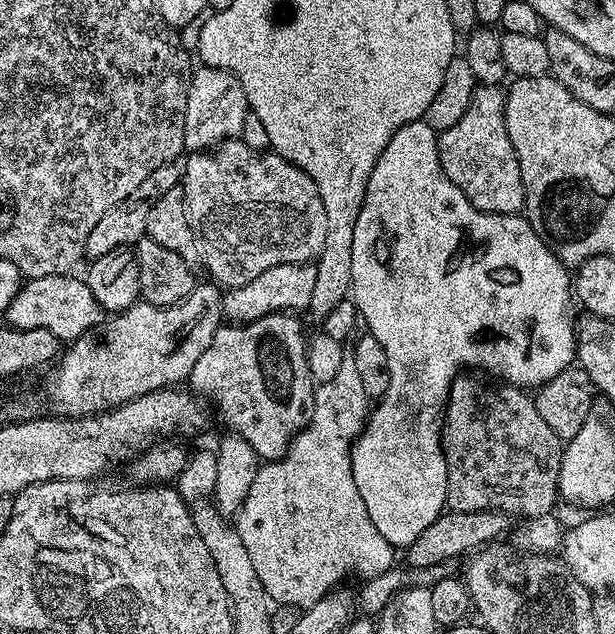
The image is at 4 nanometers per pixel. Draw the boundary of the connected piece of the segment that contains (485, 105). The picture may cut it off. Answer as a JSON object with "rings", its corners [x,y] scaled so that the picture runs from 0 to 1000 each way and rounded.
{"rings":[[[784,131],[766,153],[766,166],[751,188],[733,203],[711,215],[714,260],[733,285],[756,306],[759,317],[780,333],[807,339],[837,339],[852,334],[854,300],[844,267],[844,248],[824,216],[821,189],[821,144],[810,134]]]}

